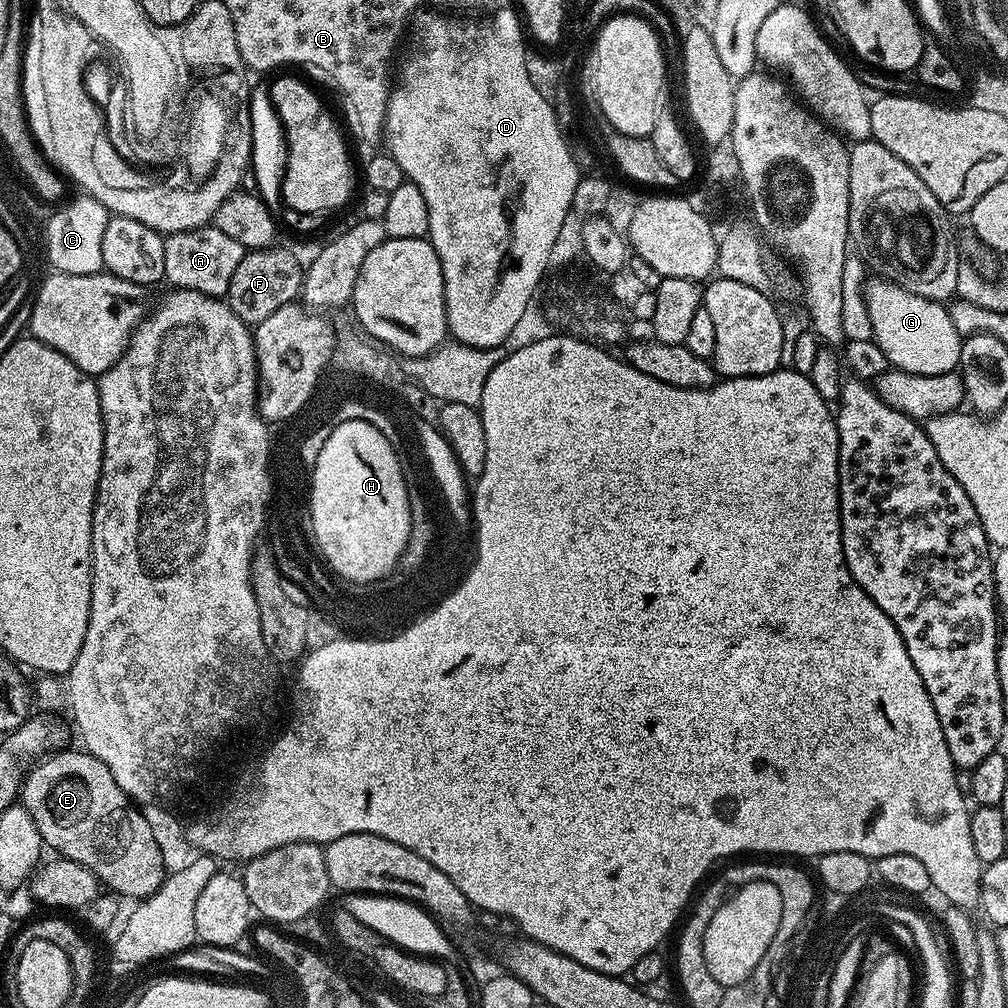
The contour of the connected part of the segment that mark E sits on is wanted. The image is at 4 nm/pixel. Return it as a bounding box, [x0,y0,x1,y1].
[21,749,166,900]

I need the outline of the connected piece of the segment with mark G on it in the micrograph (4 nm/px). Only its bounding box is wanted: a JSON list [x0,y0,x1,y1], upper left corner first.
[864,278,962,375]

